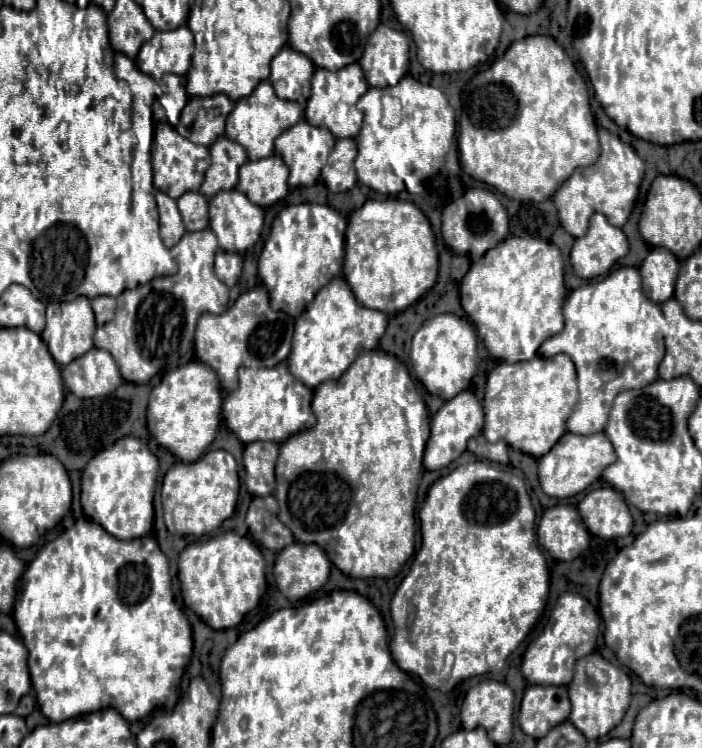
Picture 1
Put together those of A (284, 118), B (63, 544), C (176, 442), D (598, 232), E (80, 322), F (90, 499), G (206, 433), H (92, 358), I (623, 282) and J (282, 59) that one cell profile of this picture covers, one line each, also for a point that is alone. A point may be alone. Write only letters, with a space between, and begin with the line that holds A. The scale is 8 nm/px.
A
B
C G
D
E
F
H
I
J

